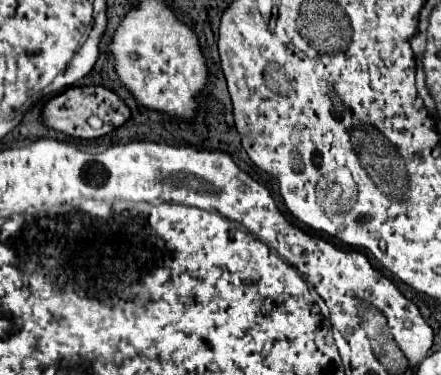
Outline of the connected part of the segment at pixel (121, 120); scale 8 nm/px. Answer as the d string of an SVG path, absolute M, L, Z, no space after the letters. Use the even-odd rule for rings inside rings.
M73 86L73 88L67 88L65 92L57 94L55 98L51 98L43 106L41 118L43 118L43 124L47 128L63 132L65 136L71 136L71 138L99 138L99 136L109 134L111 130L119 128L121 124L125 124L129 120L129 108L123 104L123 100L115 92L111 92L103 86ZM91 116L99 116L103 120L103 126L99 130L89 126L87 120Z

